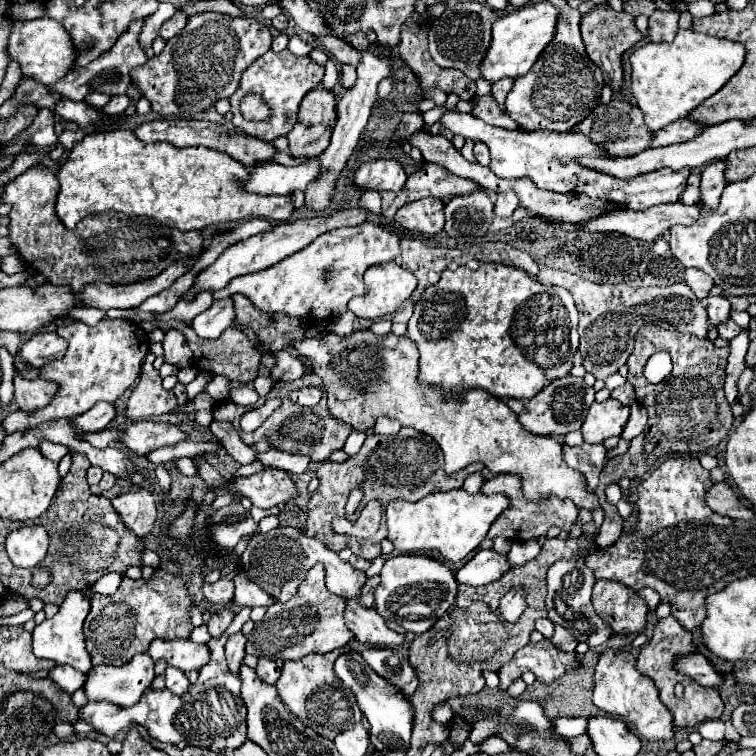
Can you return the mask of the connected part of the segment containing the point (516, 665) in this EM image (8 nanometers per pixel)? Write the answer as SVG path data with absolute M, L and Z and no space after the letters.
M551 640L529 642L521 650L517 650L515 656L505 666L501 666L499 688L507 690L511 686L511 682L517 680L525 670L531 670L539 682L551 684L561 674L565 674L567 670L577 666L575 656L577 656L575 652L571 652L571 654L561 652L559 648L553 646Z

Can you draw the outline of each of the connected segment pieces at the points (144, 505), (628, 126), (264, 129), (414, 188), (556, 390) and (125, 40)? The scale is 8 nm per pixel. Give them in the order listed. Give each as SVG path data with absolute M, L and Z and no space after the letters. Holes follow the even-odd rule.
M133 490L127 494L119 494L113 500L113 508L125 522L129 530L133 530L139 538L147 536L153 530L155 516L157 516L157 504L149 490Z
M613 98L613 102L609 106L597 106L591 112L591 116L587 116L581 124L577 124L577 128L573 128L573 132L581 132L581 134L589 136L597 144L609 148L609 152L613 156L639 154L639 152L649 148L649 140L653 138L653 132L649 128L645 128L641 110L637 106L631 106L627 100L621 100L621 98Z
M269 50L265 56L261 56L261 60L255 60L247 70L245 76L241 76L241 84L237 88L237 92L229 98L231 100L231 112L233 112L233 126L243 130L247 136L265 140L265 142L273 142L279 136L285 136L287 132L293 130L295 122L297 122L297 110L299 104L303 100L303 96L307 92L311 92L313 88L317 88L321 84L323 78L323 66L315 64L309 56L295 56L289 50L281 50L281 52L273 52ZM245 94L257 94L265 100L265 104L271 108L271 114L267 120L261 122L253 122L253 120L245 120L239 104L245 98Z
M423 164L423 168L407 178L407 184L401 192L381 192L383 198L383 216L391 222L395 212L421 198L439 198L449 200L453 196L465 196L469 192L475 192L475 188L481 188L479 184L473 184L473 180L465 180L459 176L453 176L449 170L441 168L439 164Z
M565 376L565 378L553 380L533 400L529 400L525 410L519 414L519 420L533 434L563 438L571 430L581 430L581 424L583 424L587 410L593 402L595 402L595 390L585 386L583 378Z
M133 20L133 24L129 24L129 30L125 34L119 36L117 44L105 52L105 56L99 56L97 60L93 60L93 64L85 66L85 68L77 68L77 72L69 72L65 78L61 78L59 82L55 82L53 86L49 86L53 92L59 92L61 96L73 100L73 102L81 102L89 92L103 92L109 96L119 96L125 94L131 80L129 80L129 70L137 64L145 64L147 56L139 46L139 32L141 32L143 22L141 20Z

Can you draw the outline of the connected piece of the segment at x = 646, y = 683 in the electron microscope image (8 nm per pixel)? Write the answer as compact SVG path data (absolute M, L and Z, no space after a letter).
M603 650L593 674L593 704L613 718L627 722L639 736L647 740L673 738L673 716L669 708L659 700L659 692L651 678L645 678L635 668L635 656L623 650Z

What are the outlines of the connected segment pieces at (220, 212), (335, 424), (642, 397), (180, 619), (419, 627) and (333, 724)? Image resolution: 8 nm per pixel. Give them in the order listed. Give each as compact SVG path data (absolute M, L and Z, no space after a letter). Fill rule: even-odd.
M127 128L105 130L85 136L83 142L75 144L57 172L61 184L57 216L69 230L73 230L75 224L89 214L115 210L133 216L149 216L165 226L185 232L251 218L287 222L293 216L293 194L251 194L243 188L247 178L247 168L223 152L201 146L177 148L169 142L145 144Z
M305 374L303 378L299 378L299 380L295 380L295 382L281 382L281 380L275 382L275 386L273 386L273 390L269 392L269 396L259 398L257 406L265 404L265 402L271 400L271 398L283 398L283 404L281 404L255 432L251 432L251 434L245 434L245 432L241 432L241 428L239 428L239 420L241 420L243 412L247 412L247 410L251 410L251 408L243 408L243 406L239 406L239 404L231 402L231 400L225 400L225 402L221 402L221 404L217 404L217 406L213 408L213 420L229 420L229 422L233 422L233 426L237 428L241 440L243 440L245 444L249 444L249 446L253 446L253 444L257 444L259 440L267 438L273 448L283 450L283 452L293 452L293 454L307 456L307 458L311 458L311 462L325 462L325 460L329 460L331 452L341 450L343 444L345 444L345 440L347 440L347 436L353 432L353 428L351 428L349 424L345 424L345 422L341 422L341 420L337 420L337 418L333 418L333 416L329 414L325 388L323 388L321 380L319 380L315 374ZM299 386L319 386L319 388L323 390L321 402L319 402L317 406L313 406L313 408L295 406L295 404L289 400L289 392L291 392L291 390L297 390Z
M651 324L639 330L635 350L627 360L627 366L629 366L627 380L635 388L637 402L649 414L649 426L643 434L639 434L639 456L637 456L637 452L635 454L625 452L623 456L615 456L601 472L601 480L599 480L595 494L599 496L599 504L605 510L607 518L617 516L615 514L617 508L611 506L603 494L607 484L617 482L617 478L641 478L643 474L647 474L647 470L653 466L653 462L665 454L677 454L677 452L703 454L705 450L717 446L729 434L729 430L733 426L733 420L731 420L733 412L723 394L727 356L729 356L729 348L715 348L713 342L707 338L697 338L697 336L689 336L689 334L681 334L681 332L669 332L659 326L651 326ZM659 350L667 350L671 354L673 372L663 382L649 384L647 378L643 376L643 366L651 358L651 354L655 354ZM655 410L663 410L663 434L657 428ZM649 440L655 442L655 450L651 456L645 458L643 446Z
M157 570L151 582L123 578L119 590L113 596L95 594L91 598L91 612L87 614L83 632L87 642L87 652L95 666L111 664L121 666L127 664L135 654L147 652L149 644L155 638L173 640L173 638L189 638L191 624L191 608L195 606L195 598L189 594L187 584L181 576L169 570Z
M395 554L385 560L381 570L381 584L375 592L375 610L385 618L401 624L407 632L427 632L453 604L457 598L455 572L429 556L417 554Z
M349 644L345 648L339 648L337 652L309 654L301 660L283 662L281 678L275 684L281 700L289 706L289 710L301 722L305 722L309 728L313 728L319 736L325 736L329 740L333 740L337 734L353 728L363 718L353 692L341 684L341 680L335 676L335 670L333 670L337 656L347 654L347 652L351 652Z

